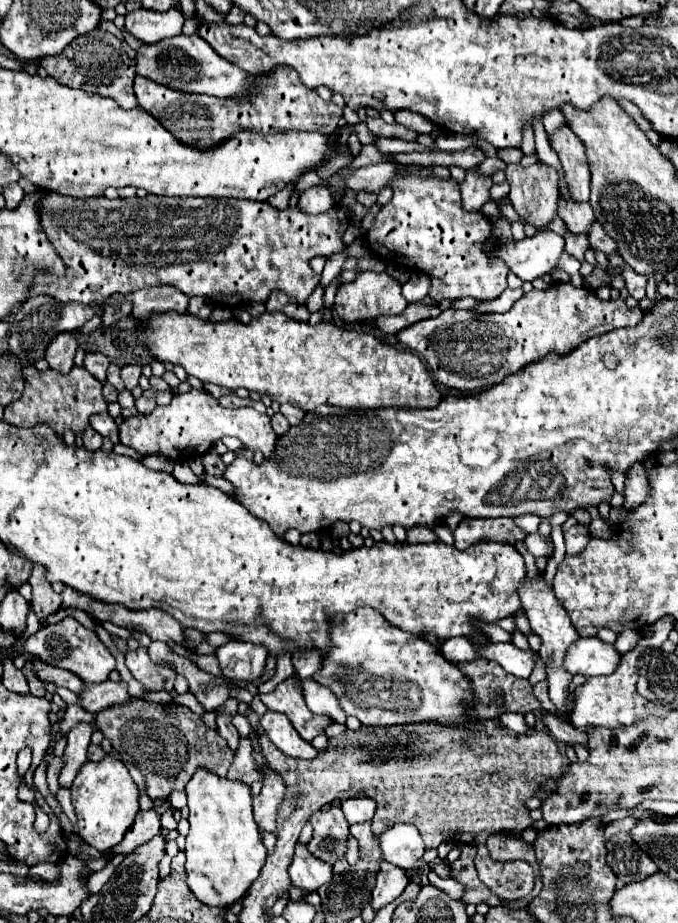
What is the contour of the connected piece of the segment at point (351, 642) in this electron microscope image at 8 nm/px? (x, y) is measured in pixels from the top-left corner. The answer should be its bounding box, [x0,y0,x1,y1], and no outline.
[314,608,480,728]

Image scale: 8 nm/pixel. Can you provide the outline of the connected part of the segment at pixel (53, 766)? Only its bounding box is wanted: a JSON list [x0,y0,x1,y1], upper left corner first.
[46,758,64,795]

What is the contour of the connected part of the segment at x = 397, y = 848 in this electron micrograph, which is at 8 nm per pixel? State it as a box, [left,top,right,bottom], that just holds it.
[380,824,426,870]

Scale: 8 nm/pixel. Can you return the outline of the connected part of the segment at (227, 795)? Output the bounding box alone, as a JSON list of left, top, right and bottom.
[186,770,266,906]

